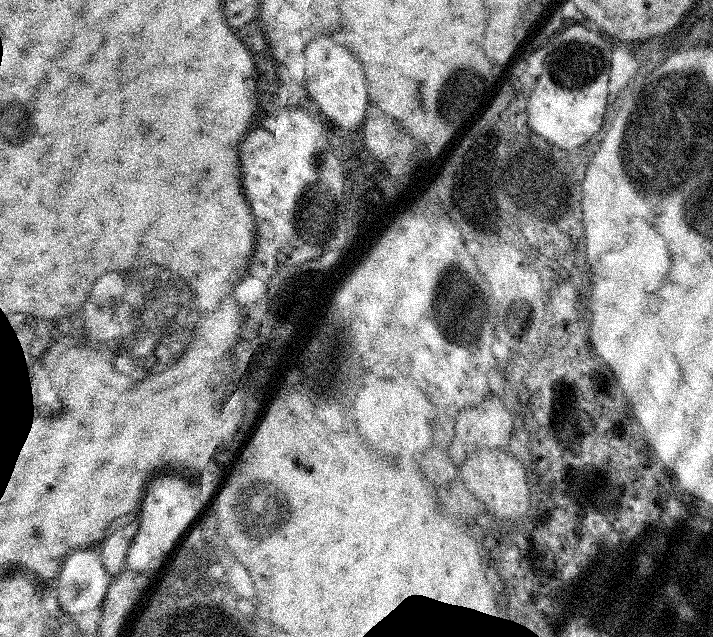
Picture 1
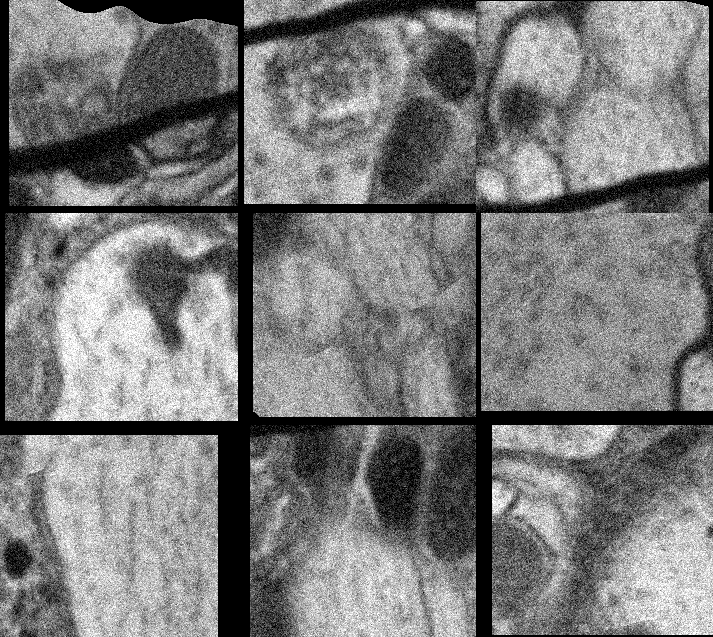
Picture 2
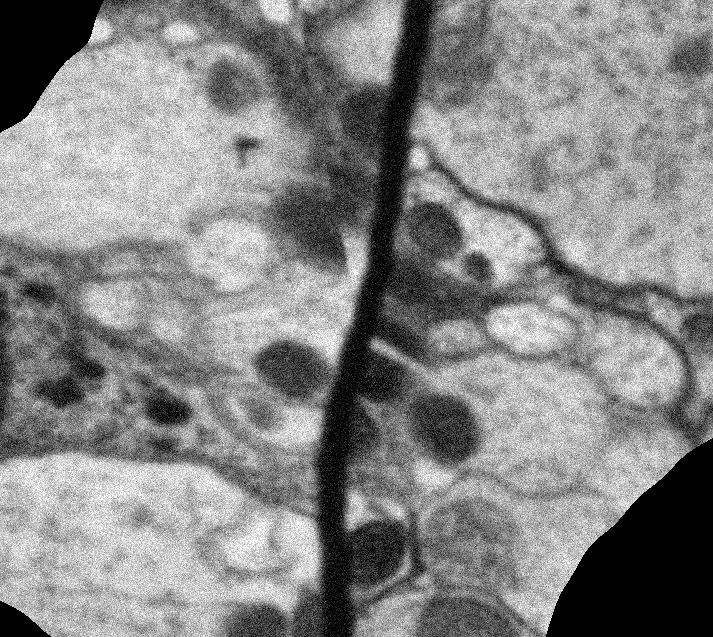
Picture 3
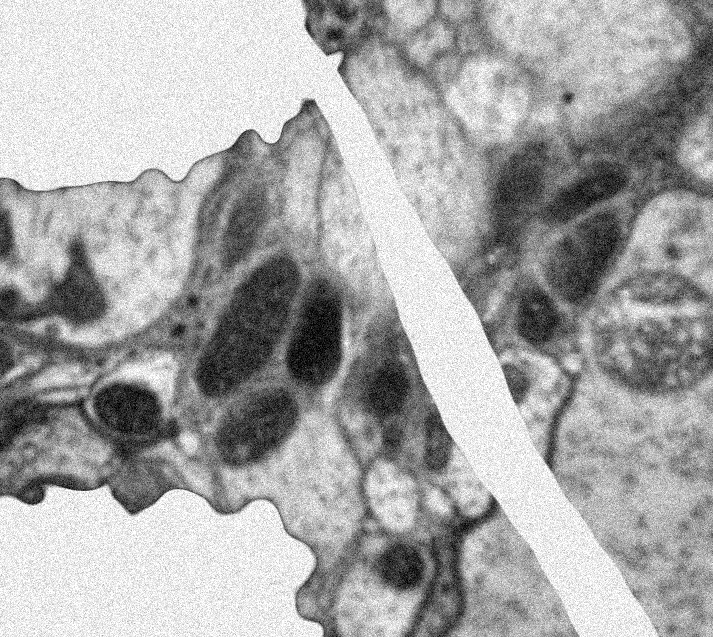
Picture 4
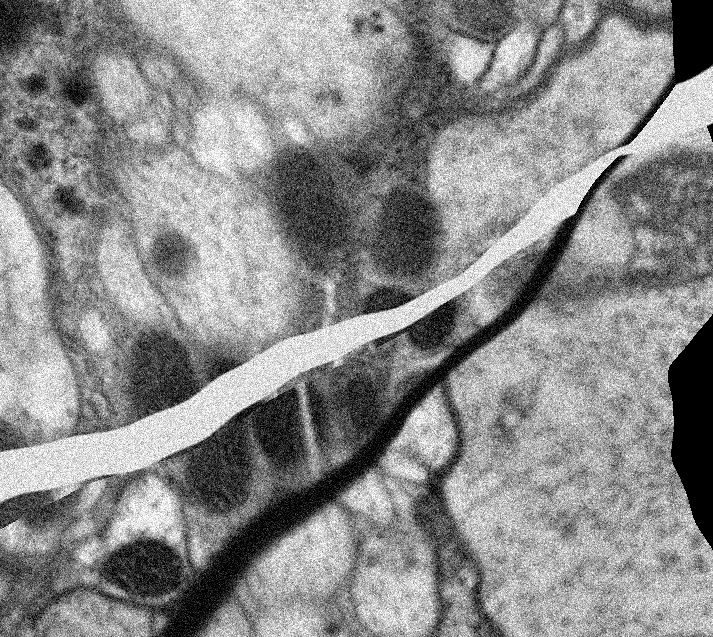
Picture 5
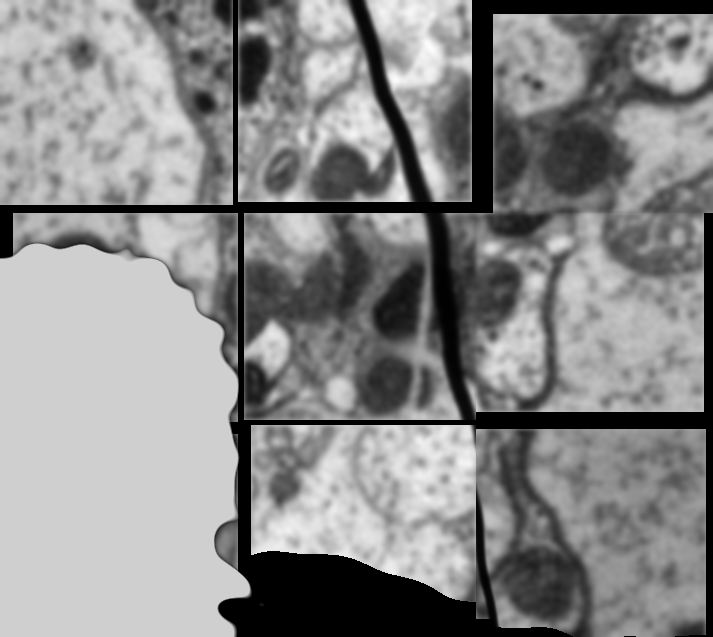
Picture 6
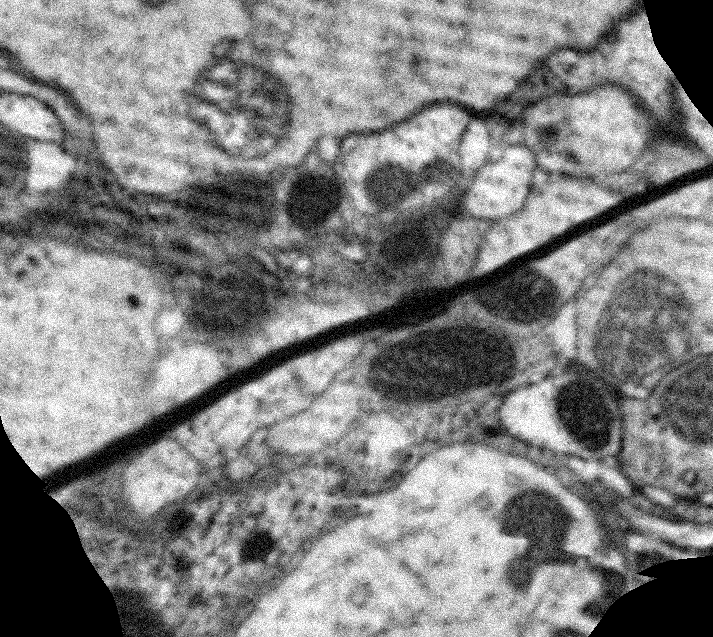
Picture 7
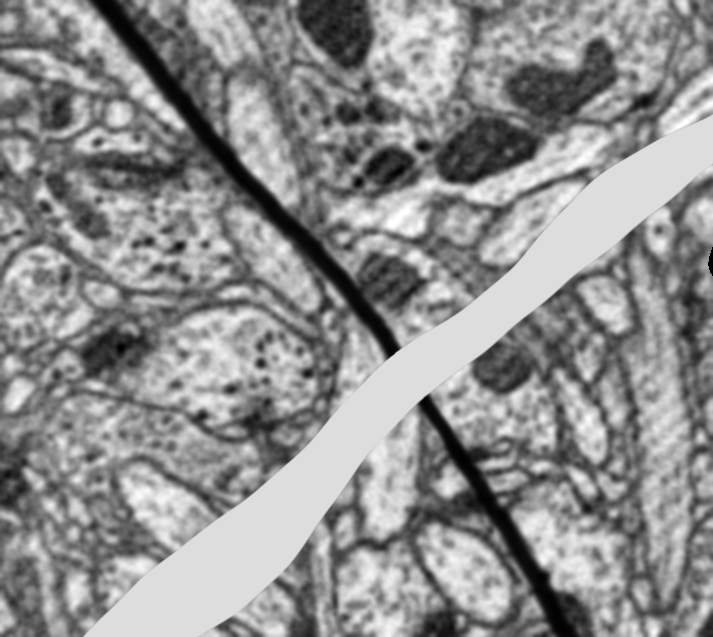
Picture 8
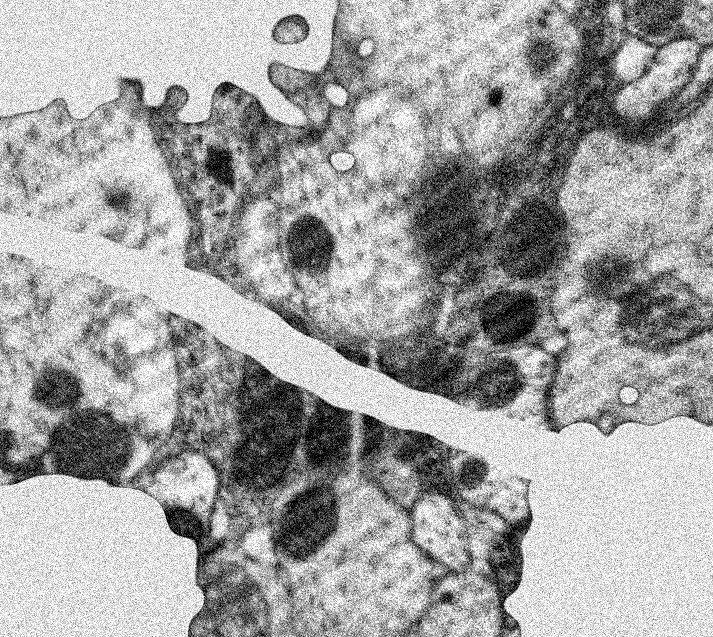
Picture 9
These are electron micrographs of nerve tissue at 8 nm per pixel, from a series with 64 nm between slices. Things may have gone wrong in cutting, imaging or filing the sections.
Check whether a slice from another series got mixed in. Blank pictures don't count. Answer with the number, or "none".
8

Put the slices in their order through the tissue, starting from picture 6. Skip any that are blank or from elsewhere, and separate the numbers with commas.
6, 1, 3, 9, 5, 7, 2, 4

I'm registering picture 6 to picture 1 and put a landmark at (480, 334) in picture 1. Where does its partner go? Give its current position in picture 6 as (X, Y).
(320, 151)

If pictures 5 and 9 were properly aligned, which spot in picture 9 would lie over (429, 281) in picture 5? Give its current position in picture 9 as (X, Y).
(544, 287)

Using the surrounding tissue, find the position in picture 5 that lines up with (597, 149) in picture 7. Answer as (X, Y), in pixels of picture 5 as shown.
(378, 586)

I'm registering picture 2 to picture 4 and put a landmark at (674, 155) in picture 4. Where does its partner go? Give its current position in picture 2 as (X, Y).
(594, 490)

